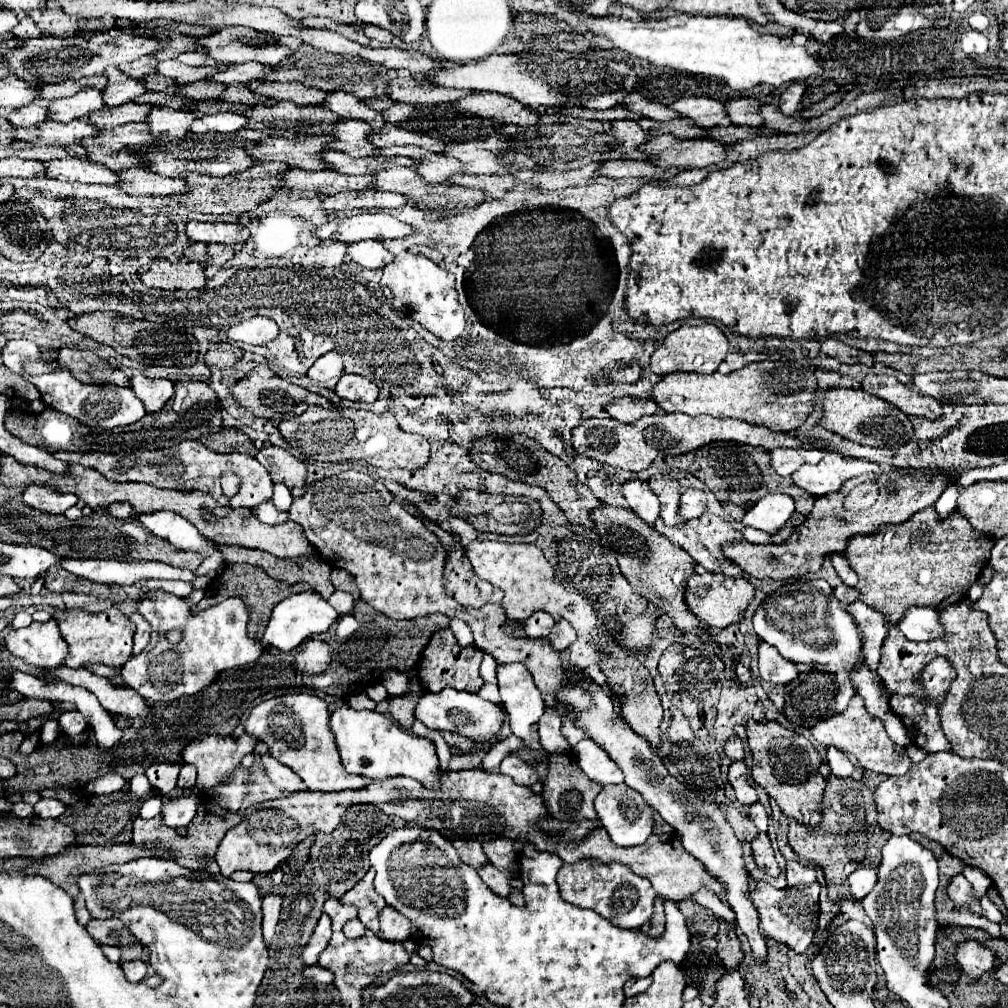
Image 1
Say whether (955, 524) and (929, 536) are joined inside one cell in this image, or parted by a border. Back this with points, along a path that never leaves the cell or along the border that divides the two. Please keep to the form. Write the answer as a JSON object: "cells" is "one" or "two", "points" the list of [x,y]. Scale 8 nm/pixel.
{"cells":"one","points":[[962,531],[945,534]]}

